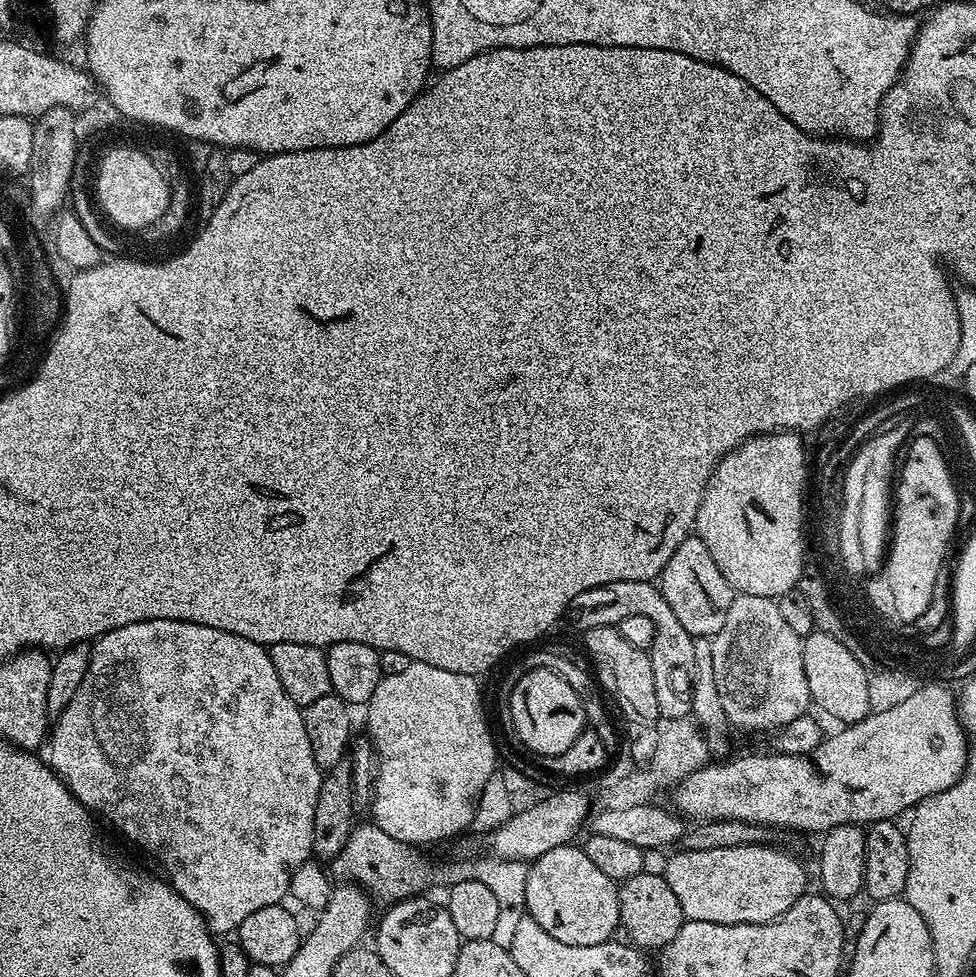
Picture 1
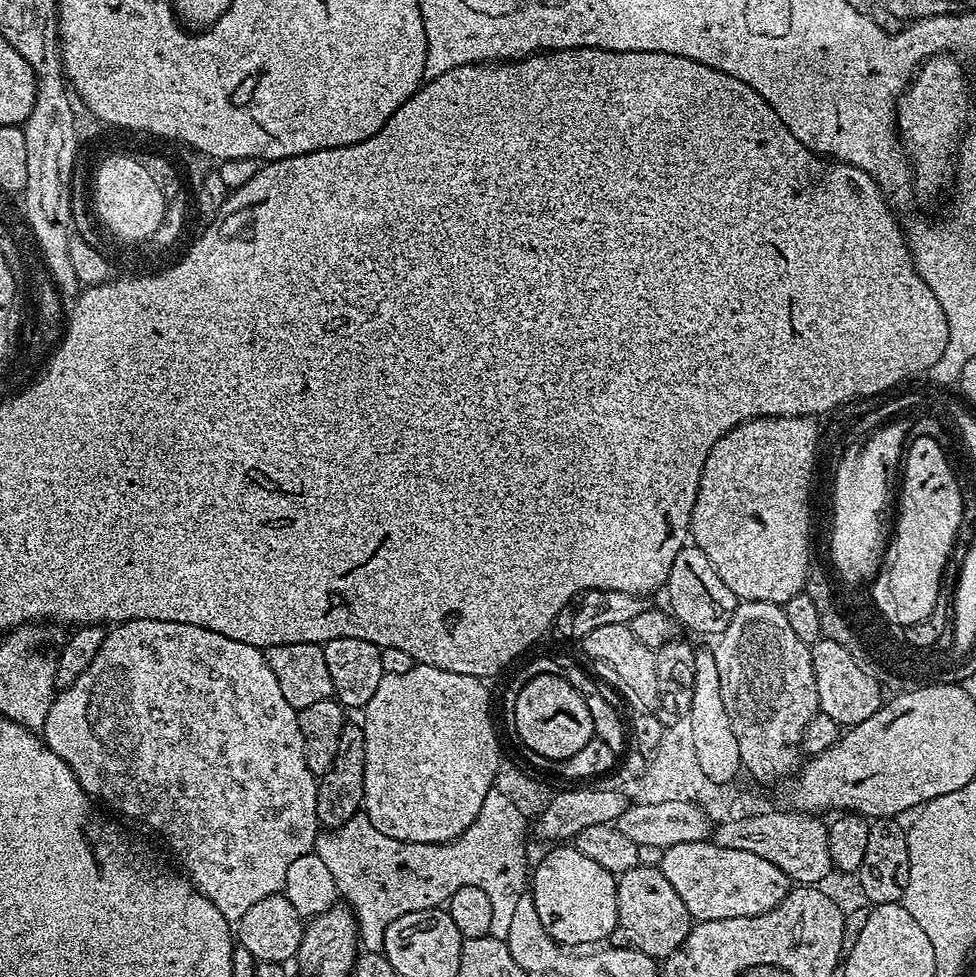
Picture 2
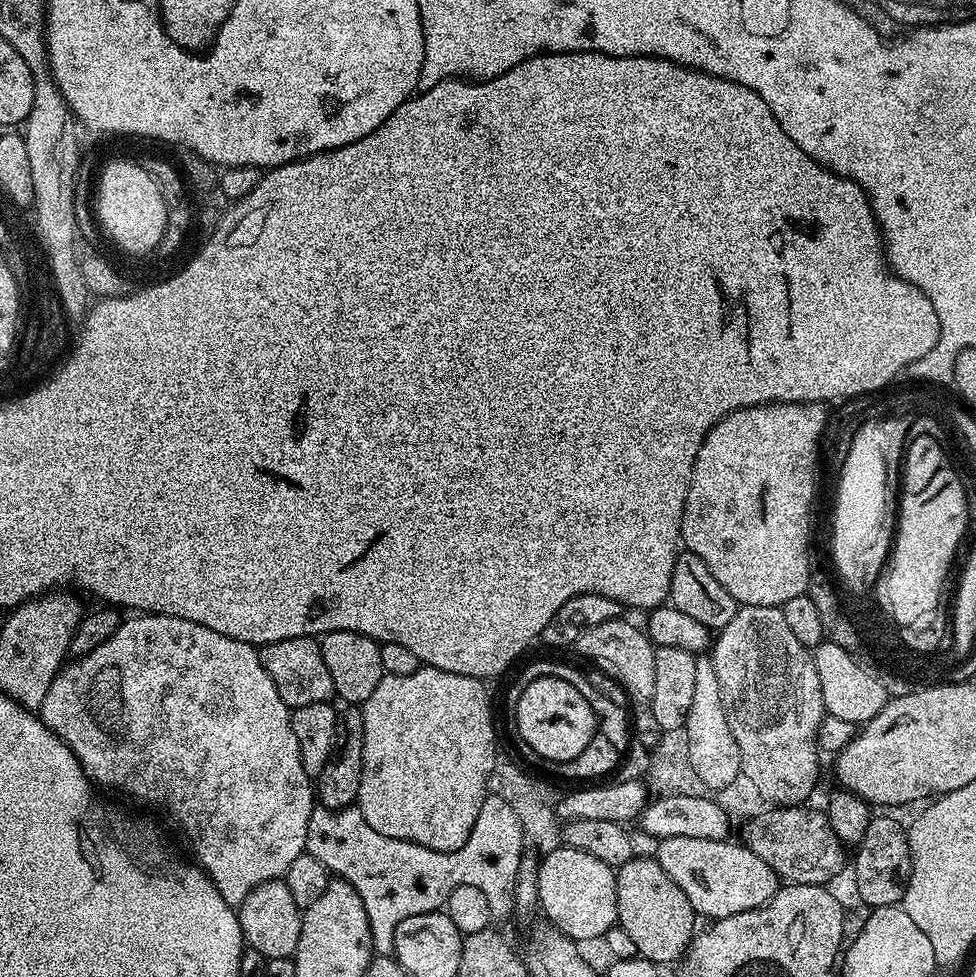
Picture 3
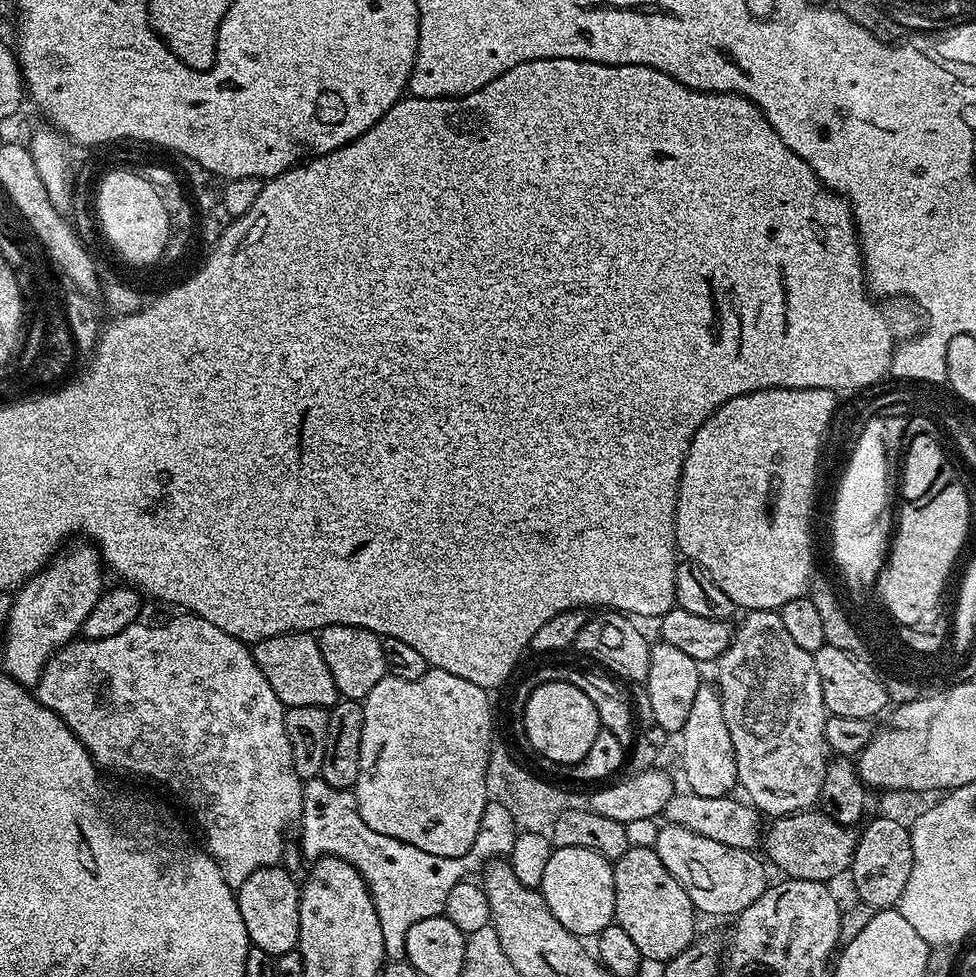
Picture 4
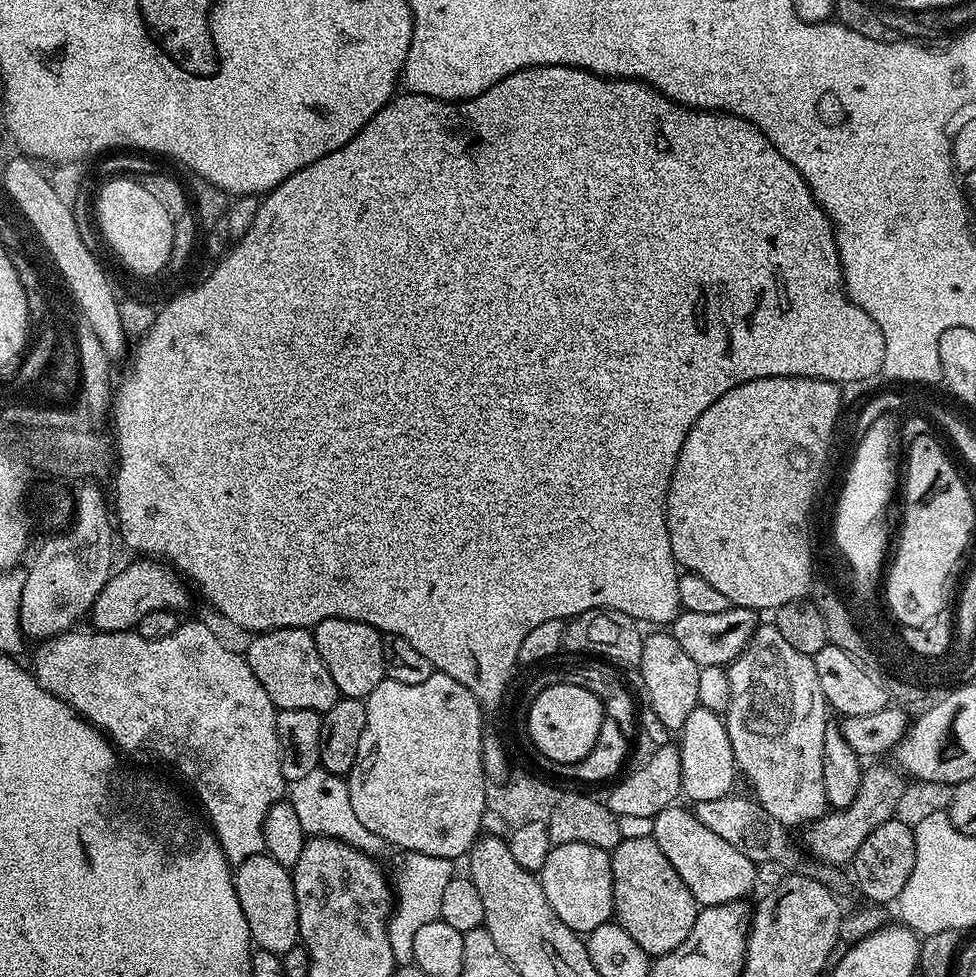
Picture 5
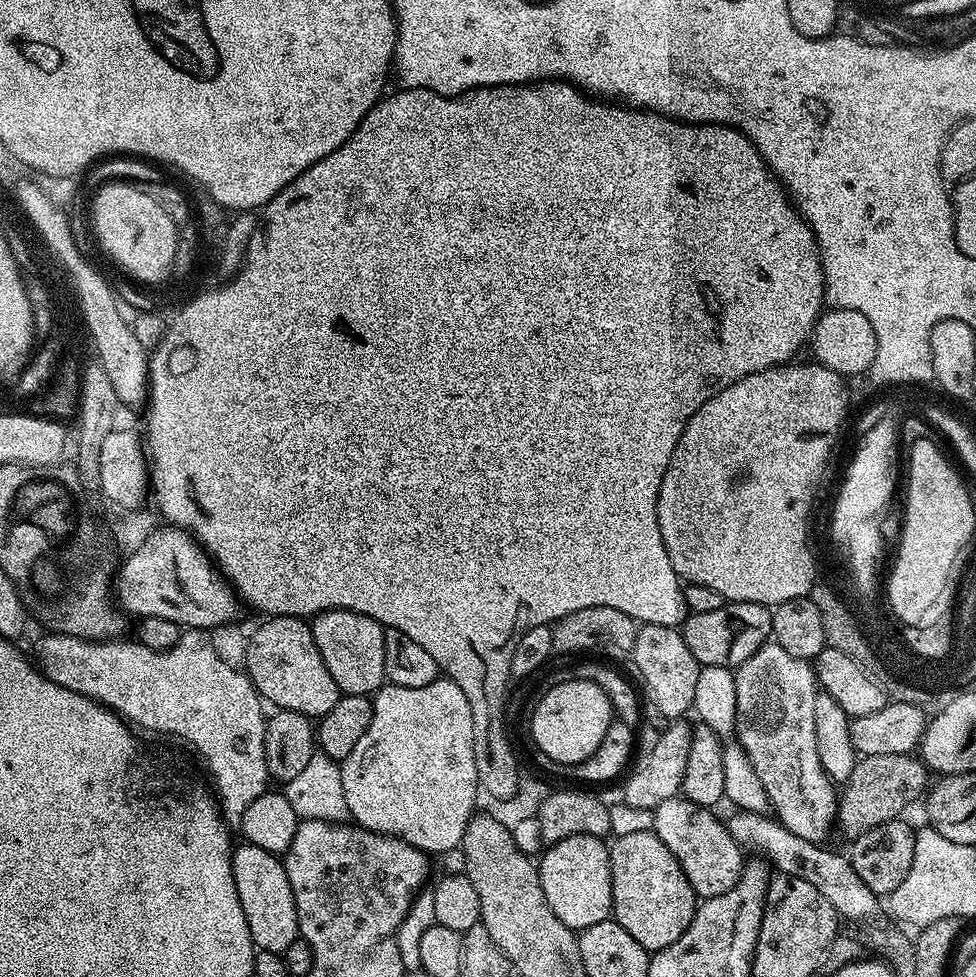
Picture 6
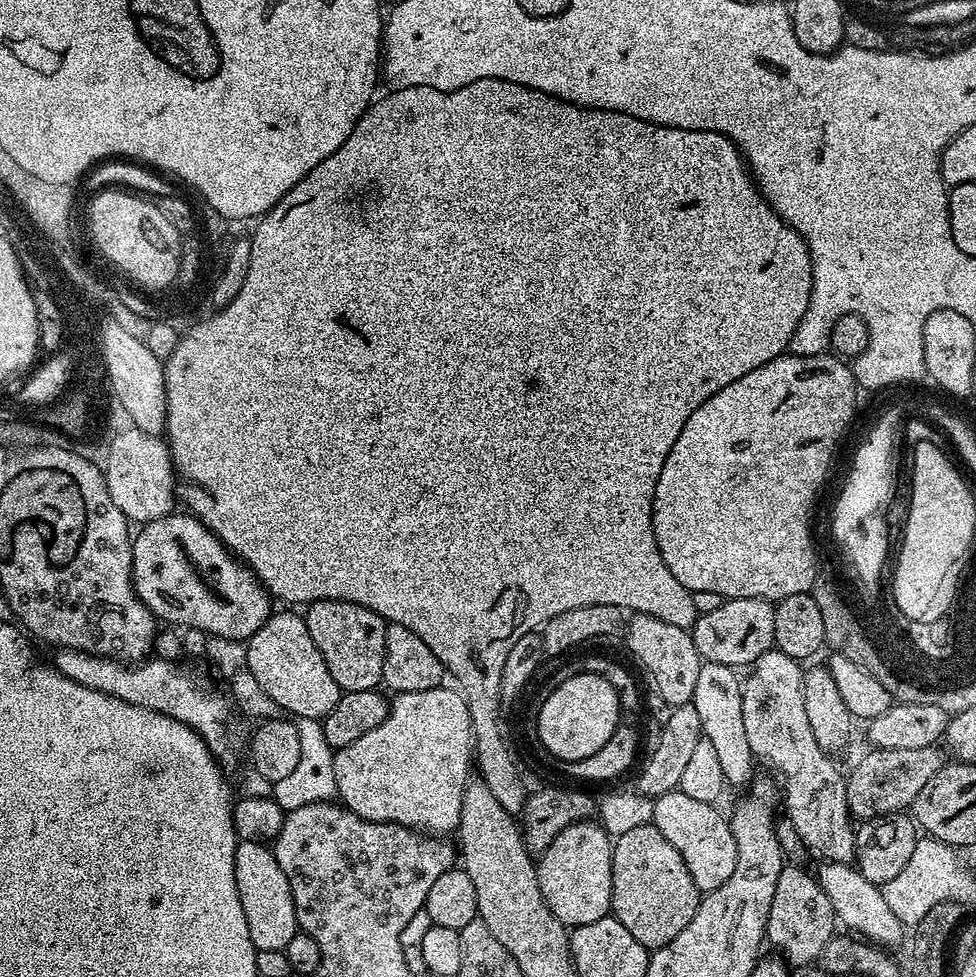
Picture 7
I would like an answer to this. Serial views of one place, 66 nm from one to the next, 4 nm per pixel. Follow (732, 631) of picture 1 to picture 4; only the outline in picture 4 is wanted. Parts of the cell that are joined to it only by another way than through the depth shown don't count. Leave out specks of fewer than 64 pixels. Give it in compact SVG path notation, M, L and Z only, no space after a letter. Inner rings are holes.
M779 611L748 612L745 617L740 625L735 625L728 649L715 661L714 684L726 714L726 730L730 730L730 742L734 742L738 784L749 797L744 796L765 817L788 816L792 812L811 809L820 799L822 778L828 765L824 727L830 713L824 707L822 682L818 682L813 653L802 650L802 646L790 639L786 626L782 626Z

